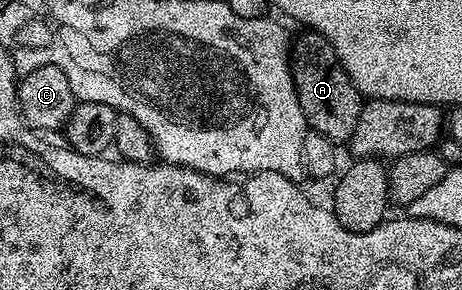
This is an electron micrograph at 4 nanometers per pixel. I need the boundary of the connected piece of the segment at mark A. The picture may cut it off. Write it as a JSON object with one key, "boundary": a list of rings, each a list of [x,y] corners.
{"boundary":[[[300,32],[290,46],[292,79],[296,85],[298,104],[304,118],[315,133],[337,144],[351,143],[354,128],[358,128],[358,116],[362,116],[365,99],[360,89],[340,66],[334,48],[321,34]]]}

